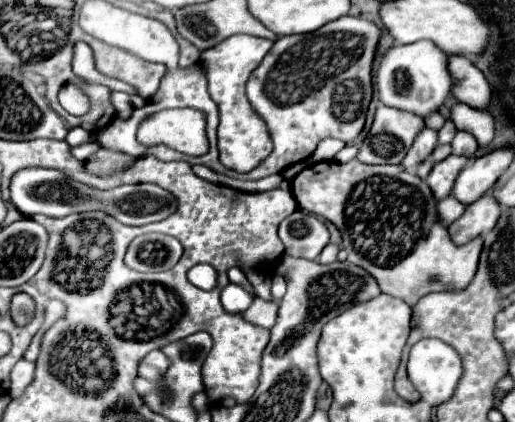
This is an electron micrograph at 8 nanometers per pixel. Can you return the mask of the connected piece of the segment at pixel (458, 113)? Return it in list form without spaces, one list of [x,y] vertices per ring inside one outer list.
[[[456,103],[452,107],[452,123],[460,131],[468,131],[476,137],[480,147],[488,147],[494,141],[496,129],[494,129],[494,117],[488,111],[472,109],[464,103]]]

